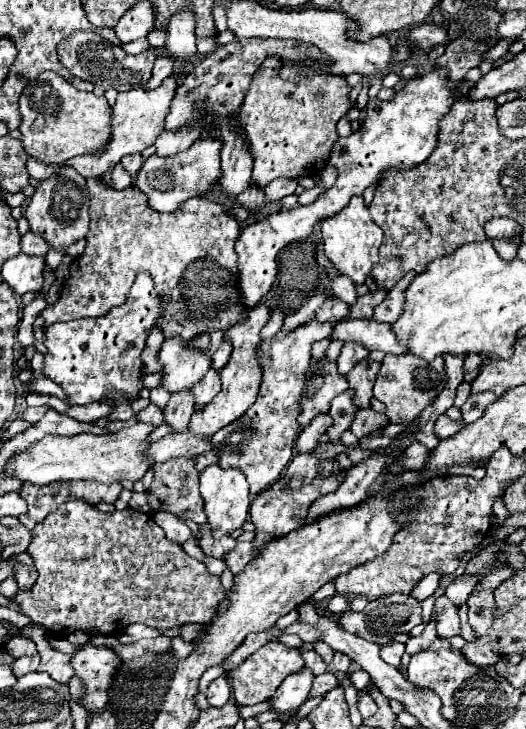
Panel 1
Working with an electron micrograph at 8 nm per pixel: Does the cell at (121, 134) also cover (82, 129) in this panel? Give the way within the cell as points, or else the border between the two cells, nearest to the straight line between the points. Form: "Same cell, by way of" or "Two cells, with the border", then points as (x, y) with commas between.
Two cells, with the border (37, 160), (47, 165), (60, 165), (78, 156), (101, 154), (101, 151), (108, 147), (109, 139), (112, 137), (112, 107)

